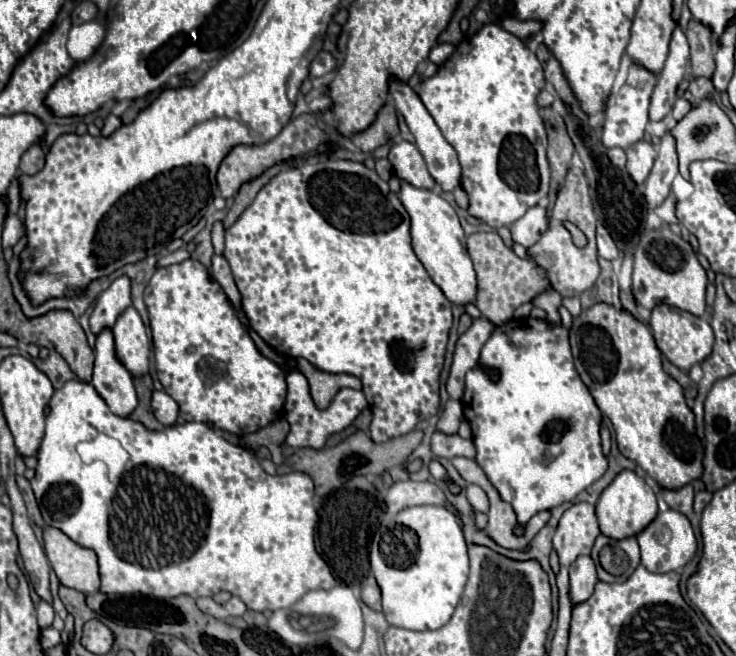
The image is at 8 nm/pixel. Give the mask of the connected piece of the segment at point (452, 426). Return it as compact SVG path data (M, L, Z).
M448 400L436 430L442 434L456 434L458 426L460 426L460 418L462 418L462 404L458 400Z

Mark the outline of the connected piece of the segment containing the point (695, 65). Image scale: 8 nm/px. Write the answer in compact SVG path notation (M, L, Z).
M696 20L688 24L688 44L690 44L690 72L694 78L710 78L714 72L714 44L712 34Z

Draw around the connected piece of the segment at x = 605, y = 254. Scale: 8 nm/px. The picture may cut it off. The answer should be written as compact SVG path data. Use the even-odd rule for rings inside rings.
M604 226L598 228L596 238L598 238L598 254L606 260L616 260L618 258L618 248L616 248L614 240L608 236L608 230Z

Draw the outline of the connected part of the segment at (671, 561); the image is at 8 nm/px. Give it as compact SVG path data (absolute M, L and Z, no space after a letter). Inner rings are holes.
M676 510L660 512L654 518L654 522L646 530L642 530L638 534L638 544L640 544L640 554L642 554L642 566L648 568L650 572L656 572L656 574L680 570L696 554L696 536L694 536L694 530L692 530L688 518L682 512L676 512ZM662 526L664 526L664 532L668 530L668 538L662 536L662 530L660 530Z

